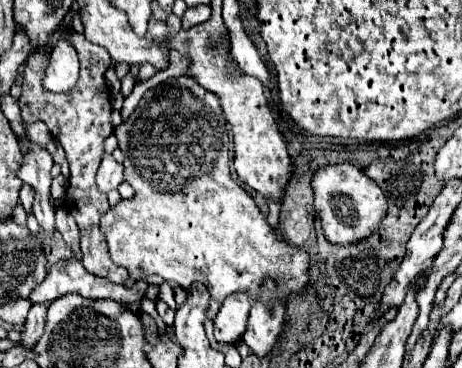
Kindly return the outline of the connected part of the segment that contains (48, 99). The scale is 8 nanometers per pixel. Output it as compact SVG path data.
M71 31L69 39L71 39L73 47L77 49L79 63L81 63L77 85L67 93L43 91L41 81L45 77L45 67L49 63L49 55L39 57L39 59L29 57L25 71L23 71L23 83L21 83L23 93L19 97L21 117L25 123L43 121L49 127L51 135L61 143L61 147L67 153L67 161L71 167L69 189L67 189L67 211L75 217L79 231L81 231L81 253L83 253L85 269L89 273L105 277L113 283L125 283L129 279L129 273L111 261L105 235L99 227L99 219L109 209L109 203L107 203L107 195L103 191L99 191L97 183L95 183L95 173L97 173L97 167L105 153L103 141L113 133L111 93L105 83L105 71L111 65L111 57L103 47L89 43L85 39L85 35L81 35L81 33Z

